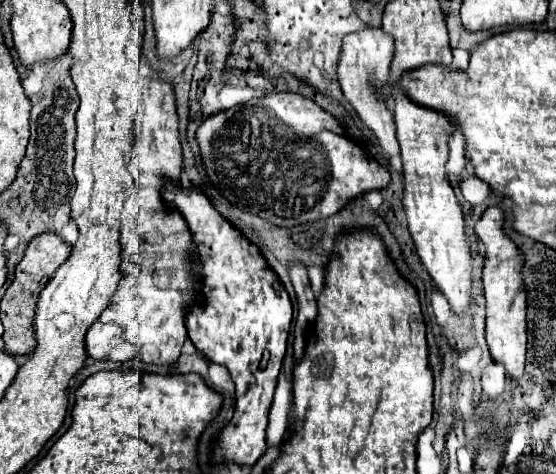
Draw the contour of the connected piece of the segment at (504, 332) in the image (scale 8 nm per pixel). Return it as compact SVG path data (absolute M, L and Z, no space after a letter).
M490 206L476 224L476 234L486 250L482 272L486 298L486 342L492 360L502 364L510 378L520 378L526 364L526 296L520 280L520 250L502 232L502 220L504 212L496 206Z

